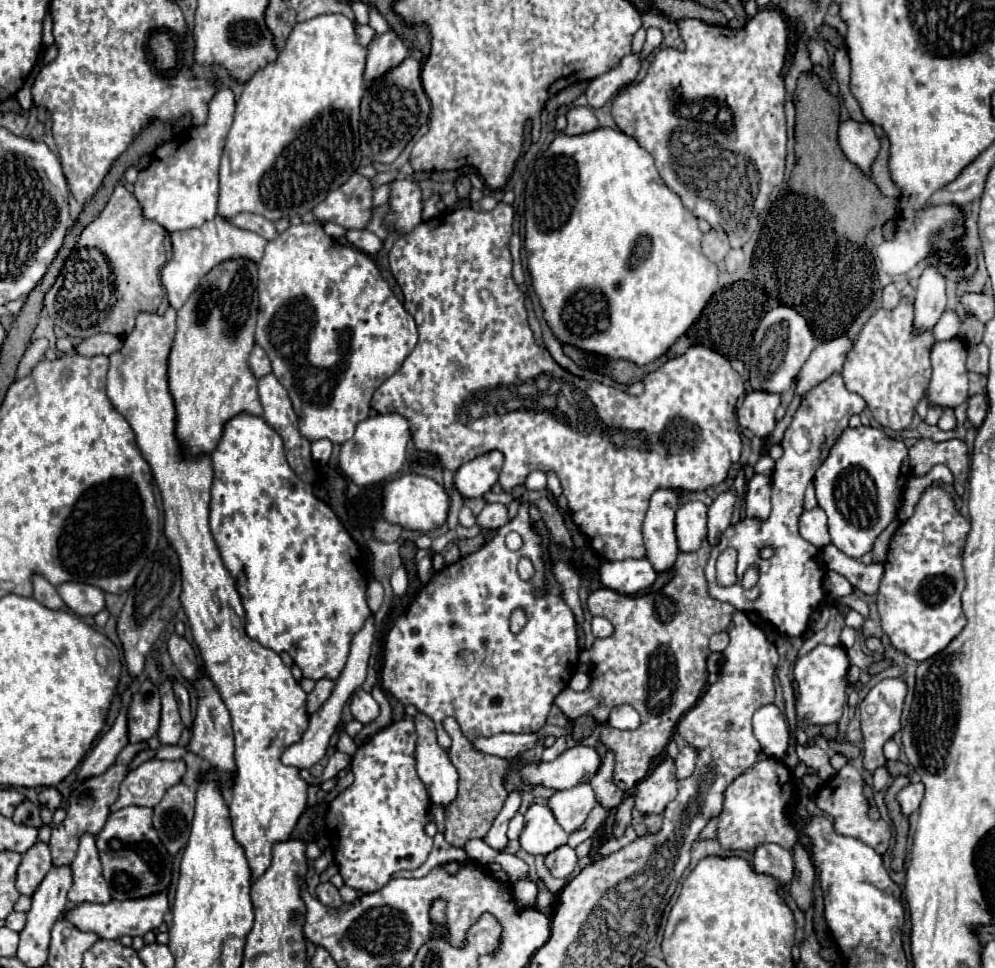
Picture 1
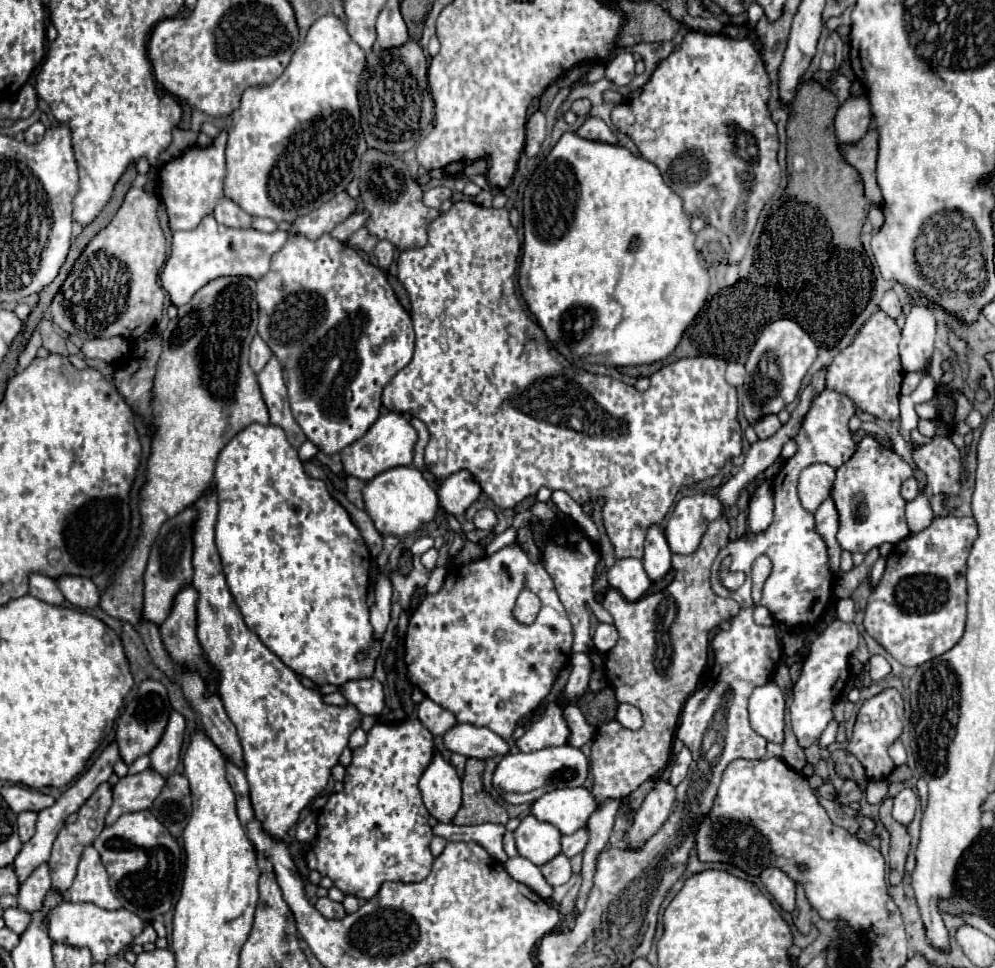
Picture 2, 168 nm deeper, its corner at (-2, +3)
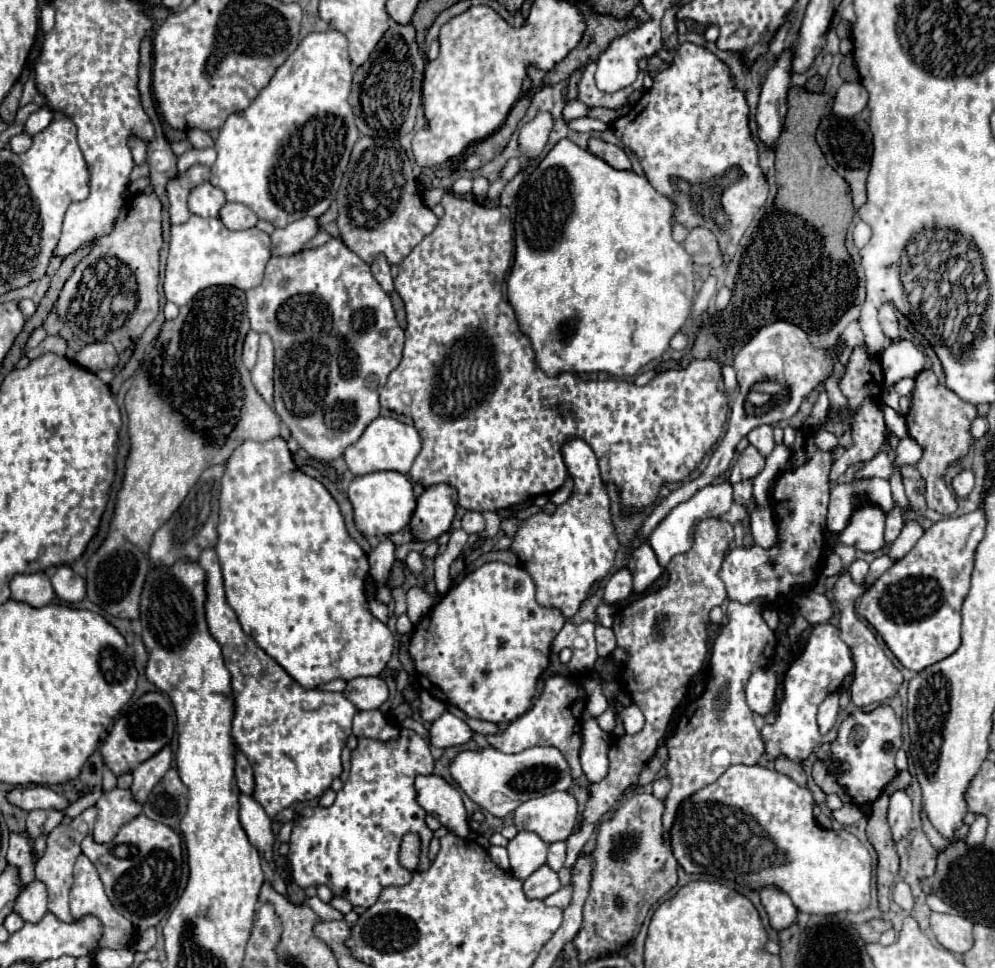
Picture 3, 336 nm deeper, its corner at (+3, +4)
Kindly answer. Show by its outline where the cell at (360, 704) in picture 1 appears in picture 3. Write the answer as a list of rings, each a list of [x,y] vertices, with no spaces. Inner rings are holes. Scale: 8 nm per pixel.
[[[355,677],[347,683],[343,695],[359,711],[369,711],[369,709],[379,709],[387,701],[389,689],[381,677]]]

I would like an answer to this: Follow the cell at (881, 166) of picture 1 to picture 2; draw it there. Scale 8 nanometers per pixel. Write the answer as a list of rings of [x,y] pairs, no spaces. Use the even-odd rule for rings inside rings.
[[[870,130],[856,146],[848,146],[842,150],[844,158],[860,172],[864,180],[866,198],[880,206],[882,204],[882,190],[876,182],[876,156],[878,156],[878,132]]]

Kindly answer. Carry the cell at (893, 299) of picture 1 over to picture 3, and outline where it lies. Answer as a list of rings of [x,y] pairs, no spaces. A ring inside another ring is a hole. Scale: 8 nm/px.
[[[883,305],[879,309],[879,323],[883,327],[883,333],[895,341],[899,337],[899,325],[897,325],[897,317],[895,317],[895,307],[893,305]]]

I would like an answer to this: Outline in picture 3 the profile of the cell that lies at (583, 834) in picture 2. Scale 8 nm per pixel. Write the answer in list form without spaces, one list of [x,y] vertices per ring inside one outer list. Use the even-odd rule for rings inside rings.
[[[559,841],[559,843],[551,843],[549,845],[549,853],[547,853],[547,865],[553,869],[553,871],[559,871],[565,863],[565,843]]]

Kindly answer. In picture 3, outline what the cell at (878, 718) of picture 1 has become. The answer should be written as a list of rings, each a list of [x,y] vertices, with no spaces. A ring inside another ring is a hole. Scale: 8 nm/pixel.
[[[887,705],[877,707],[871,713],[863,713],[861,709],[857,709],[839,725],[837,739],[829,749],[829,761],[849,765],[847,773],[841,773],[837,777],[837,783],[847,791],[855,805],[873,803],[881,795],[883,787],[897,775],[895,753],[901,749],[901,745],[901,721]]]

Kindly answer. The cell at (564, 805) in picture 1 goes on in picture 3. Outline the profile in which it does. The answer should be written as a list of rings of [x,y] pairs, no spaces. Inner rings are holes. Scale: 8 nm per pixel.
[[[555,791],[529,799],[521,803],[513,815],[517,831],[537,833],[545,843],[565,841],[577,823],[577,801],[567,791]]]

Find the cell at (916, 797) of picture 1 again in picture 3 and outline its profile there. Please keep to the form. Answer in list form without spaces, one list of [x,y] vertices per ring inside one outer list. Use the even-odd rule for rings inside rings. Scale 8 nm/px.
[[[895,791],[889,801],[889,827],[893,833],[893,841],[899,843],[907,833],[911,825],[911,799],[905,791]]]

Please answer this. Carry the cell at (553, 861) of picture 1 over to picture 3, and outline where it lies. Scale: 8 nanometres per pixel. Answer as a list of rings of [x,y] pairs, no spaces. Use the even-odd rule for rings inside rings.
[[[547,865],[539,867],[525,883],[523,883],[525,895],[529,899],[545,899],[549,895],[553,895],[555,891],[561,889],[559,877],[555,871],[551,871]]]

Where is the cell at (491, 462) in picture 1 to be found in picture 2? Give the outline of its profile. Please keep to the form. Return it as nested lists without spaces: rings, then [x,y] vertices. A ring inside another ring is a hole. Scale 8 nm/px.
[[[460,470],[458,474],[452,474],[438,488],[440,508],[444,508],[454,516],[464,514],[468,506],[472,506],[478,500],[480,494],[482,488],[478,486],[478,482],[474,482],[474,478],[470,478],[468,470]]]

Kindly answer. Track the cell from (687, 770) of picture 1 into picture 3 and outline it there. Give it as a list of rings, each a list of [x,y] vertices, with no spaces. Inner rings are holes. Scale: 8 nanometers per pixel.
[[[667,777],[657,779],[657,781],[653,781],[653,785],[651,785],[651,793],[653,793],[659,801],[665,801],[665,797],[667,797],[669,789],[671,789],[671,783],[669,783],[669,779],[667,779]]]

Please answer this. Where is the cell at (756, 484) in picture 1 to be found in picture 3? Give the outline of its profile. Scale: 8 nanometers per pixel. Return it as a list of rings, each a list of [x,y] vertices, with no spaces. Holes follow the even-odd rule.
[[[771,507],[751,511],[751,535],[763,549],[771,549],[777,543],[777,515]]]

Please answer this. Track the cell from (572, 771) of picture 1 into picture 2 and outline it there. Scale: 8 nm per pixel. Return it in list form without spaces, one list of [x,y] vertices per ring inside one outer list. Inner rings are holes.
[[[558,746],[558,748],[542,748],[530,754],[506,754],[496,772],[494,772],[494,786],[500,788],[500,794],[510,804],[522,804],[522,802],[534,802],[542,794],[550,792],[552,788],[572,788],[582,786],[588,776],[590,762],[584,756],[580,748],[574,746]]]

